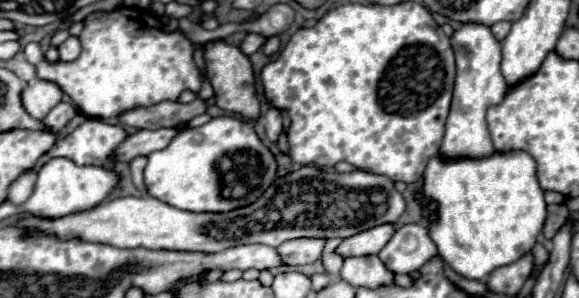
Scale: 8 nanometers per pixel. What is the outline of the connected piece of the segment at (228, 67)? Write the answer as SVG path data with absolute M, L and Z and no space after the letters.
M211 40L203 46L205 64L207 64L207 76L215 92L215 104L229 112L239 112L245 118L257 118L259 114L259 100L255 96L255 76L249 58L233 44L227 44L225 40Z

